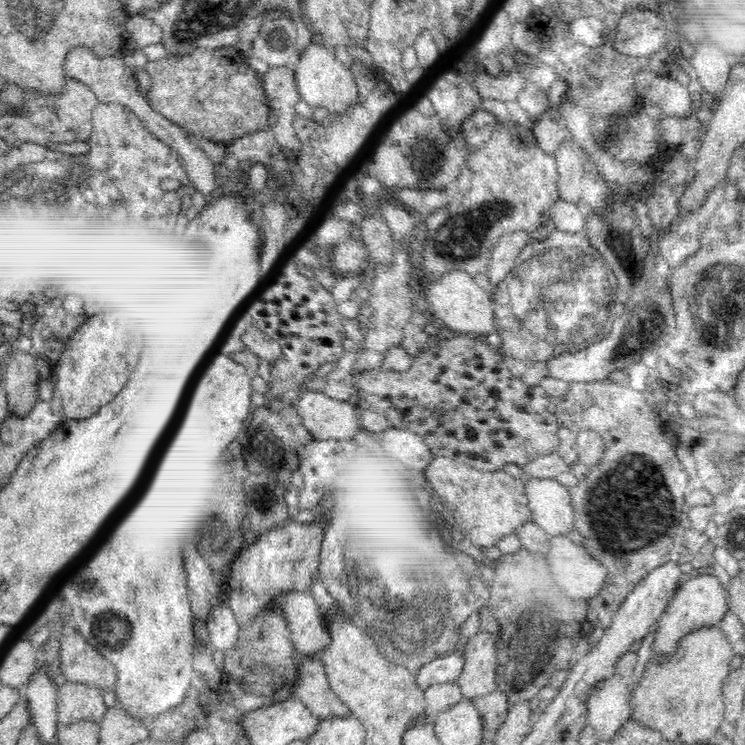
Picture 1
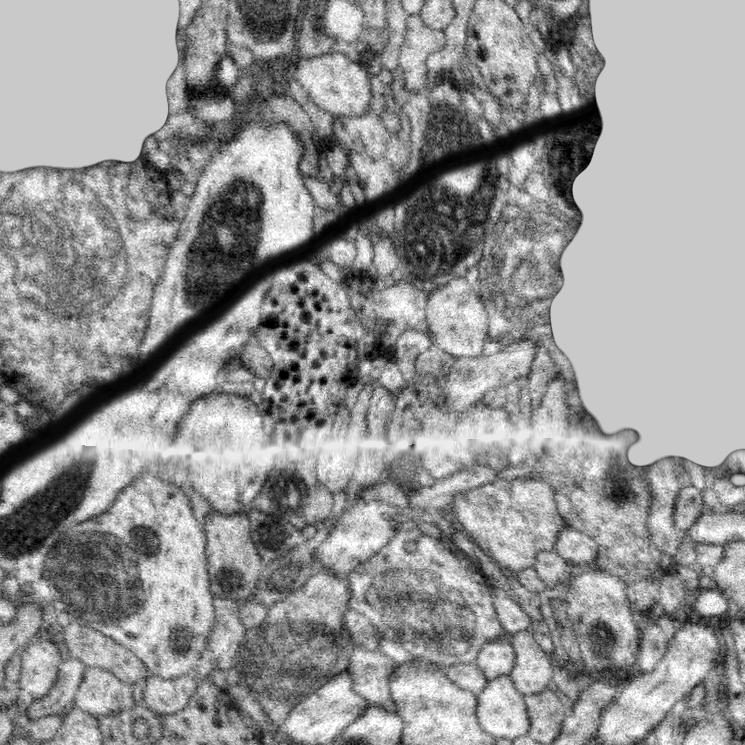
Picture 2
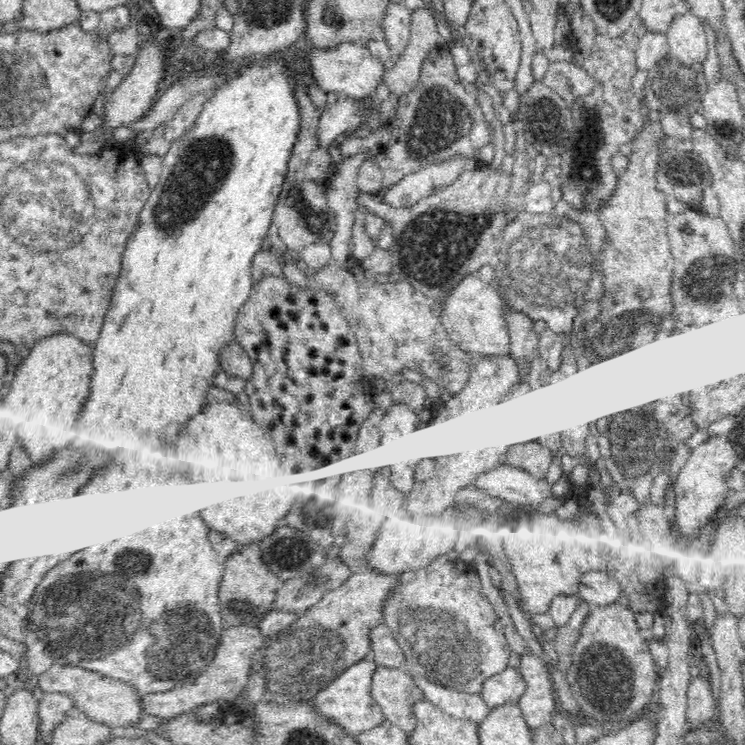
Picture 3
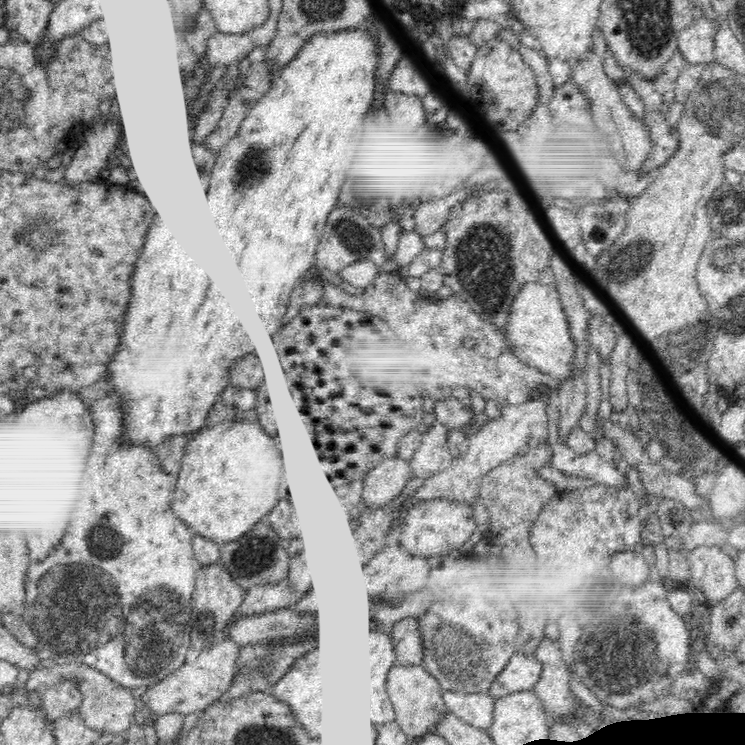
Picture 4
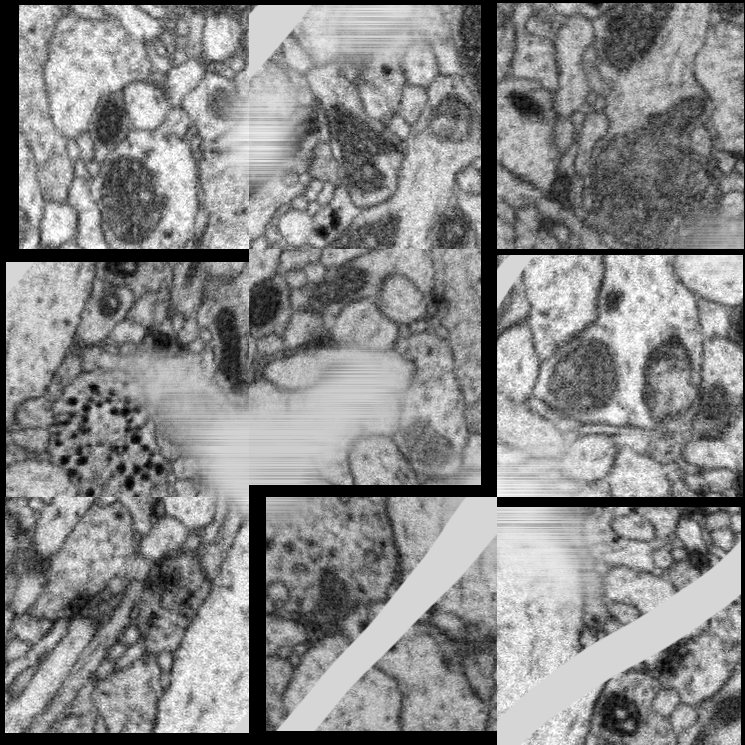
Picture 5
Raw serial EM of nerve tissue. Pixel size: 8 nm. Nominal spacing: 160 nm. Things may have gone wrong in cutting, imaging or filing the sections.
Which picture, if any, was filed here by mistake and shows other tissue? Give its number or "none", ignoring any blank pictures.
none

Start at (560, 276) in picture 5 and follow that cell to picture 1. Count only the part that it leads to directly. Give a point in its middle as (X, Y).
(97, 364)

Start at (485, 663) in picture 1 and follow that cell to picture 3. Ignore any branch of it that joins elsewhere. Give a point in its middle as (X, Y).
(535, 706)

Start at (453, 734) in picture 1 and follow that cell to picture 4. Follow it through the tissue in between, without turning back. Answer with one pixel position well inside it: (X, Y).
(518, 728)

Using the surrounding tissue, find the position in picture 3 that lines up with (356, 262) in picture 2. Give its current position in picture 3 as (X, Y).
(339, 256)

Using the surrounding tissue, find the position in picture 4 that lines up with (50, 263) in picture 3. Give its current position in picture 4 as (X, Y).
(42, 290)

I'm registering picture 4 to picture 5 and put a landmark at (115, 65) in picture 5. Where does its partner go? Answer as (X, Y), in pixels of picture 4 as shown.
(614, 542)

